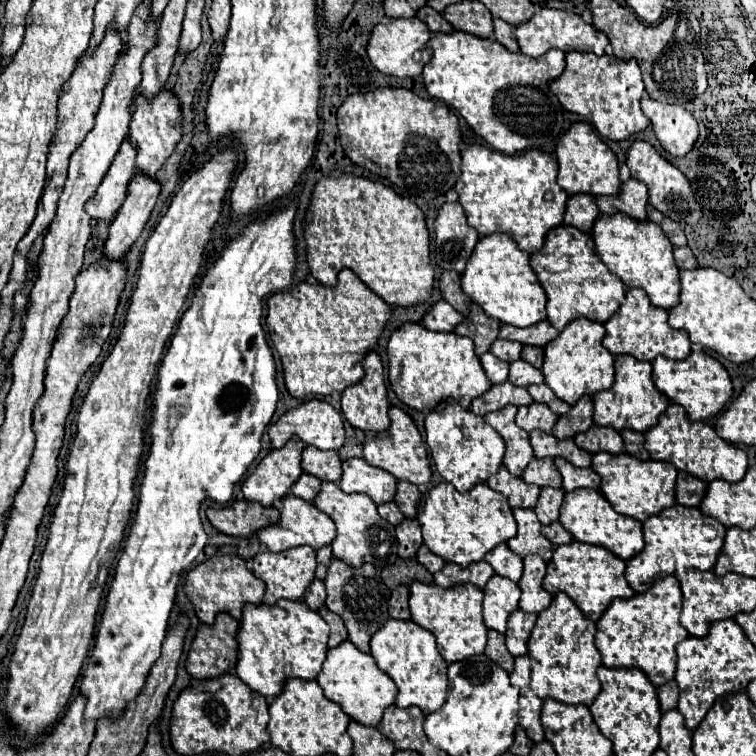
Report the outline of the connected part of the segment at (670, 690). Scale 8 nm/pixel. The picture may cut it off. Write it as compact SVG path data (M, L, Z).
M672 679L670 683L658 687L658 701L660 701L660 709L662 711L670 711L670 709L676 709L678 705L678 695L680 695L680 689L678 689L678 683Z

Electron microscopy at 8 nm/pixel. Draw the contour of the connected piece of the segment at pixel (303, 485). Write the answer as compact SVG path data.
M302 473L298 483L294 483L294 487L290 489L292 495L304 499L304 501L314 501L316 493L320 491L320 479L316 479L314 475L308 475L308 473Z

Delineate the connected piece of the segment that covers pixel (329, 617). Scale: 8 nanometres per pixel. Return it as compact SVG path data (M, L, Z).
M322 605L322 607L318 609L318 613L320 613L320 615L322 615L322 619L330 625L330 639L328 639L328 647L336 647L336 645L340 645L340 643L348 637L348 633L346 633L346 627L344 627L342 619L340 619L338 615L334 615L326 605Z

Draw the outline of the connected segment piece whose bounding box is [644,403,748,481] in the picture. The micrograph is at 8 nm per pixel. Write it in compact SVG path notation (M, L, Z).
M670 403L668 409L660 415L658 423L644 431L644 447L650 453L652 459L662 459L668 463L674 463L676 469L686 471L694 477L714 481L714 479L724 479L724 481L740 481L746 473L748 461L746 453L738 447L732 445L716 435L716 431L706 425L704 421L692 421L684 407L678 407L676 403Z

